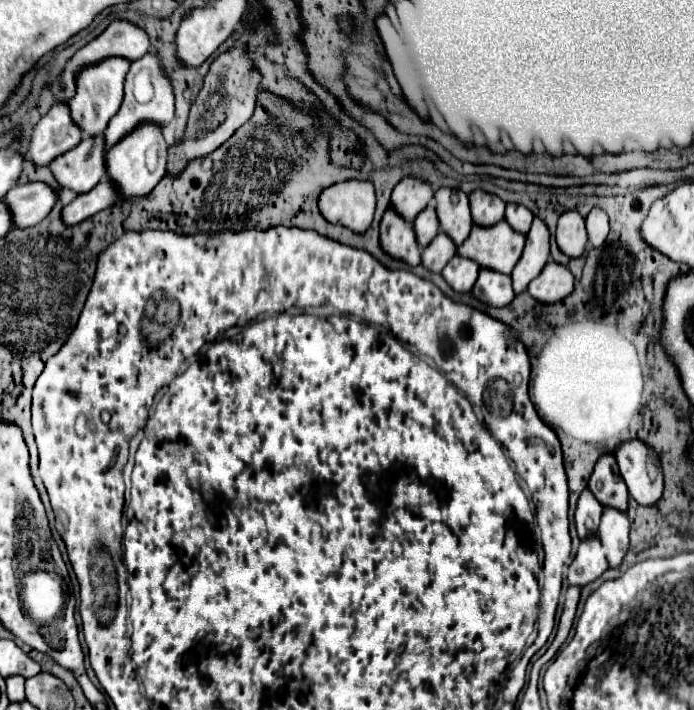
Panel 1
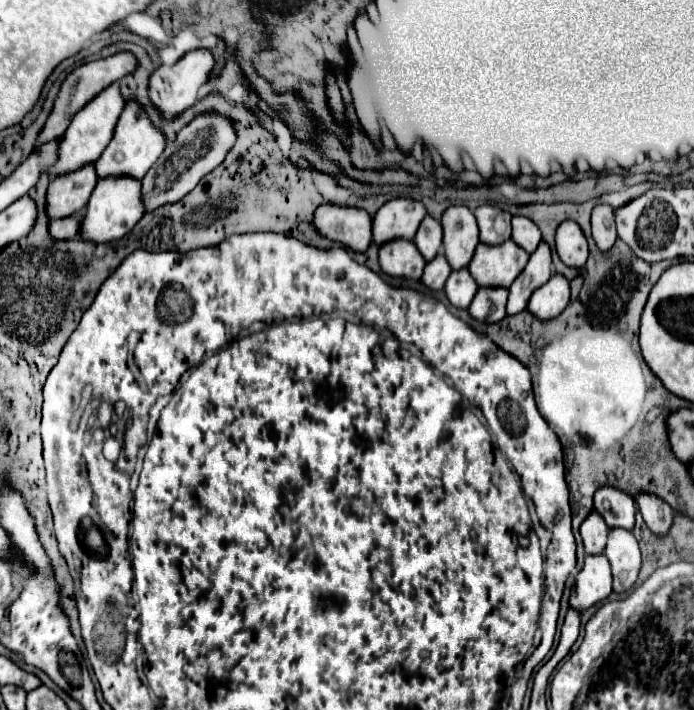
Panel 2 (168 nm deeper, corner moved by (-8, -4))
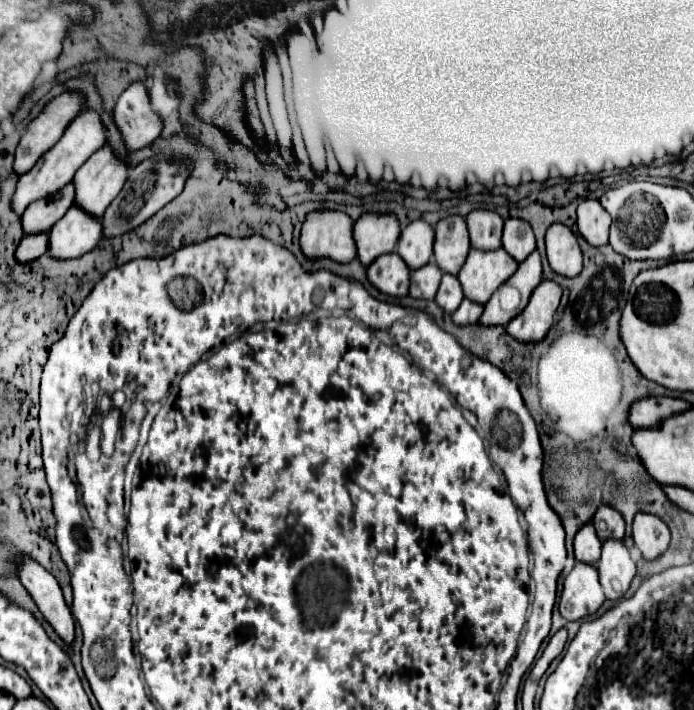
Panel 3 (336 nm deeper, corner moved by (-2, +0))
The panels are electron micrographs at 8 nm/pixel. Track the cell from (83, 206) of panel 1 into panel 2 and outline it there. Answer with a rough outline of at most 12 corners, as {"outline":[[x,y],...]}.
{"outline":[[74,216],[50,222],[54,240],[78,236],[80,220]]}

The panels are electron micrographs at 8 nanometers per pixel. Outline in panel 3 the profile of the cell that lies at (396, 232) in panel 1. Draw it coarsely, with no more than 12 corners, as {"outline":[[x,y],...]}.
{"outline":[[396,252],[368,266],[368,280],[388,296],[406,296],[410,268]]}

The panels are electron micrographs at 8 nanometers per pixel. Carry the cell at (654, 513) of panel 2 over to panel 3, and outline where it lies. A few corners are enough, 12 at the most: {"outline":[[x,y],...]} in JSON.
{"outline":[[654,514],[634,516],[634,544],[646,560],[670,544],[670,528]]}

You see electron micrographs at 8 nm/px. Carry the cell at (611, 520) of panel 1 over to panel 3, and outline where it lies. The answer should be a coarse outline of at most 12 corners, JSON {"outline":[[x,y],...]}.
{"outline":[[622,540],[602,544],[598,572],[608,600],[626,594],[636,562]]}

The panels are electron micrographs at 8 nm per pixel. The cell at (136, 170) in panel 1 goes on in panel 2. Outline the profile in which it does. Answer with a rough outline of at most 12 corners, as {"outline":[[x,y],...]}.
{"outline":[[98,180],[80,238],[120,240],[144,214],[140,182]]}

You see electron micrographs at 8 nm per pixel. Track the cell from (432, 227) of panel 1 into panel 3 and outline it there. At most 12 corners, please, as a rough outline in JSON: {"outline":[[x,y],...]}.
{"outline":[[414,220],[402,230],[396,252],[410,270],[432,260],[434,228]]}

